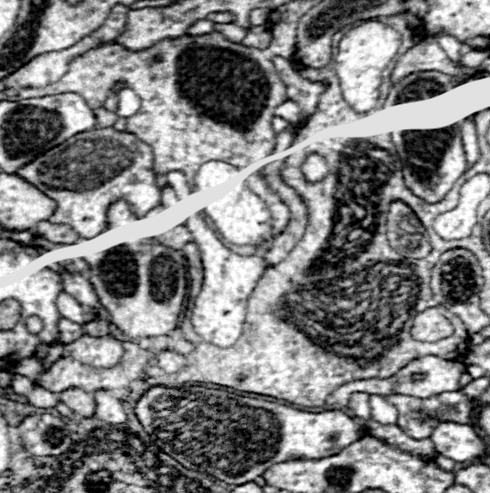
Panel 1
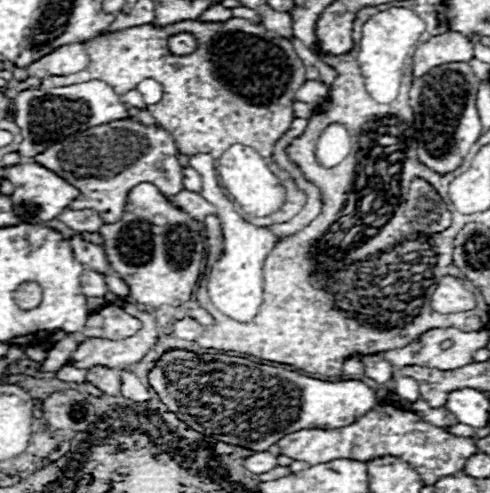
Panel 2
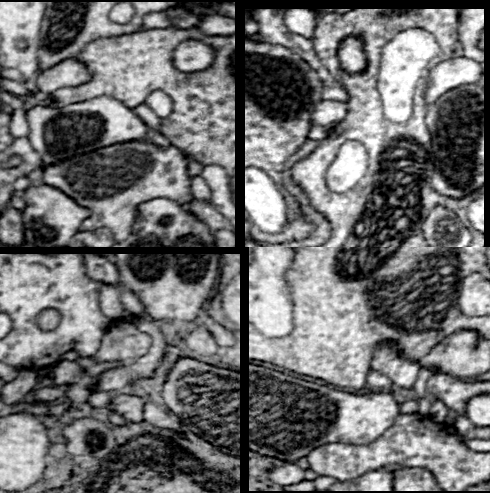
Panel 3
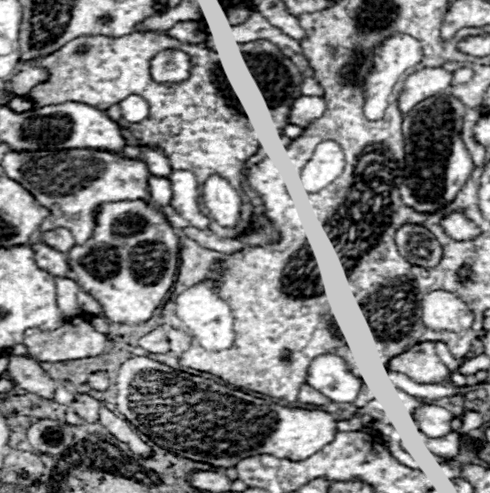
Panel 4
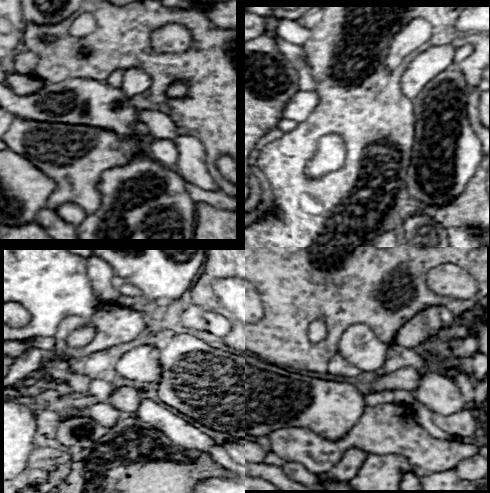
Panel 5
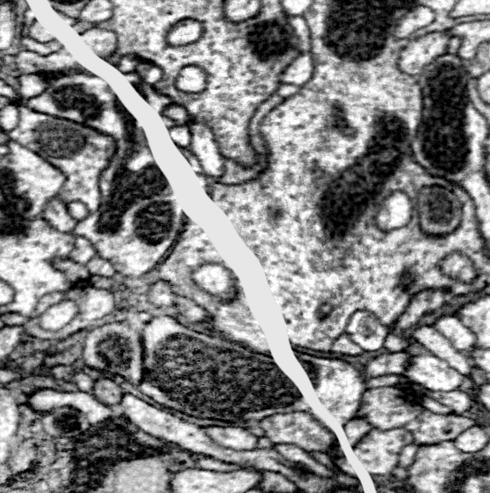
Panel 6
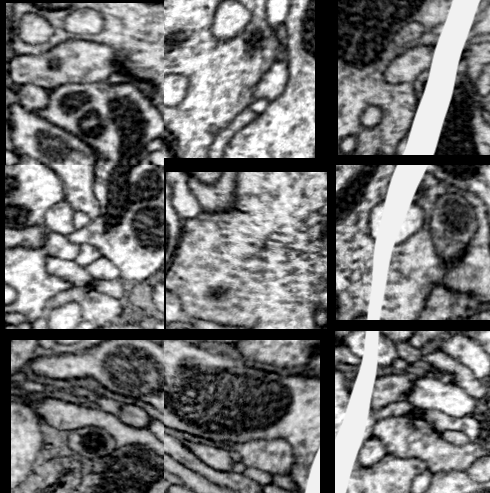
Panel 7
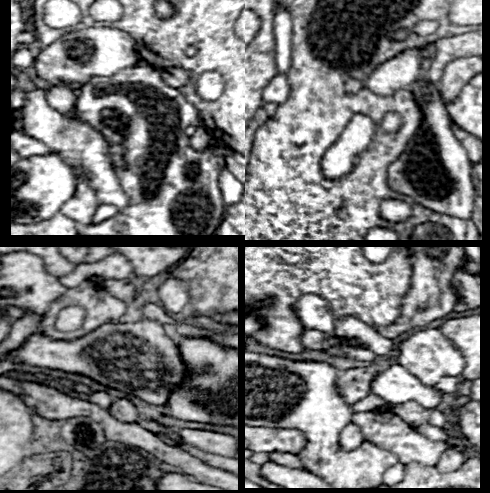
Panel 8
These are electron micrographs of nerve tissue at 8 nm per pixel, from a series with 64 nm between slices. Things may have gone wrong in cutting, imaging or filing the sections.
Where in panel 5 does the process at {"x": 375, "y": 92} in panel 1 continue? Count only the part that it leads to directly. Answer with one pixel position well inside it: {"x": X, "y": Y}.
{"x": 414, "y": 34}

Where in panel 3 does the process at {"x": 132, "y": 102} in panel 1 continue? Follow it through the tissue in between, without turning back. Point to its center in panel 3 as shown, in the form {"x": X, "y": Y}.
{"x": 160, "y": 102}

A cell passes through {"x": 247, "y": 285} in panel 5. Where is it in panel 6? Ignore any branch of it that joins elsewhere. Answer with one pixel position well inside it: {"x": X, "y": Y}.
{"x": 214, "y": 279}

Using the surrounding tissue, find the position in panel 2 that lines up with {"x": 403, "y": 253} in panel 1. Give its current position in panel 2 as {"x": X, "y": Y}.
{"x": 422, "y": 222}

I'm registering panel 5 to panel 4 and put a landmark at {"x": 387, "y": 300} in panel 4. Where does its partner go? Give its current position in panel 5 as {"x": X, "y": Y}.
{"x": 391, "y": 278}

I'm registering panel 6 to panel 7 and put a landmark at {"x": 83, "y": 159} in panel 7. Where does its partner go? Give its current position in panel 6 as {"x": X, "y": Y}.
{"x": 82, "y": 148}

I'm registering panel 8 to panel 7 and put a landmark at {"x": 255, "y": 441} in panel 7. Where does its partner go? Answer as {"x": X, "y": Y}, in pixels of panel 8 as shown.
{"x": 269, "y": 427}

